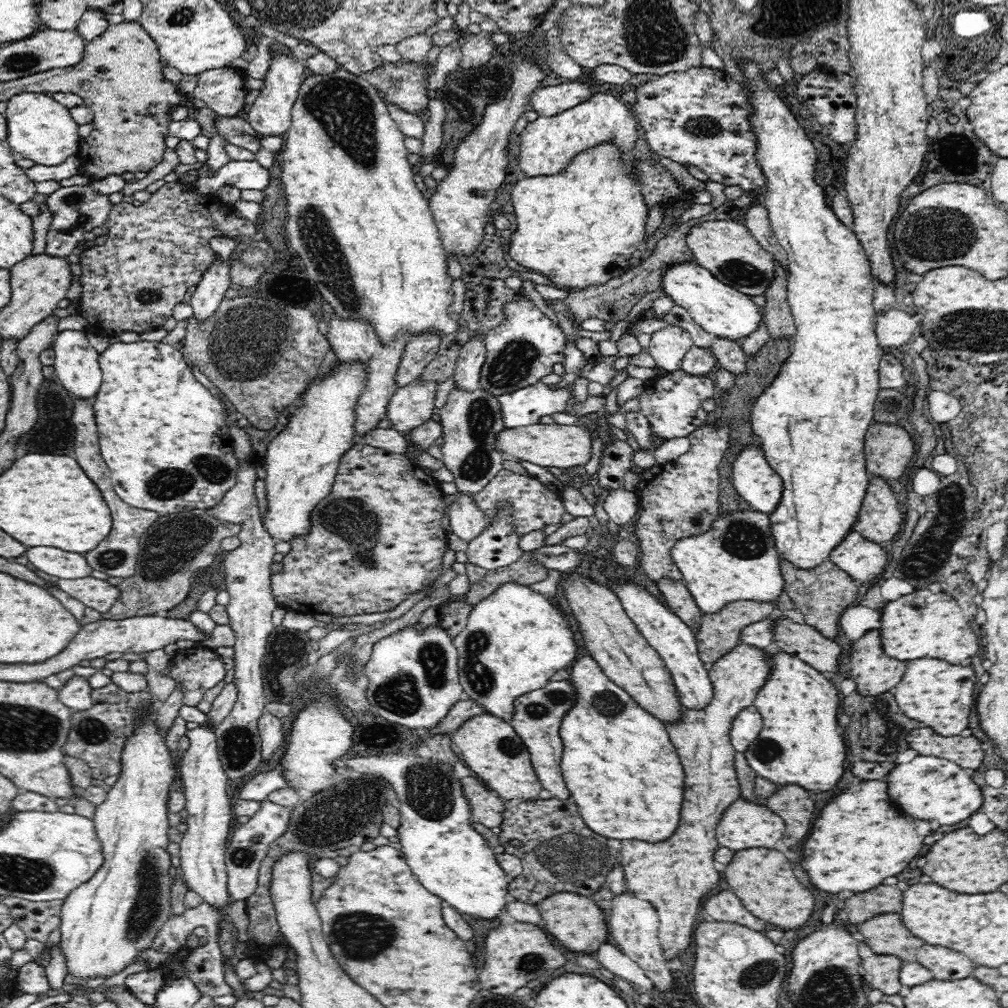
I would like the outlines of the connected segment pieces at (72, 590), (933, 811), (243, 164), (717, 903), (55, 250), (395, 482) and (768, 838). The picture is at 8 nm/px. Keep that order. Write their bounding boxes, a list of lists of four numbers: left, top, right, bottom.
[[55,575,120,612],[884,754,983,826],[191,159,271,196],[704,890,766,933],[45,184,114,256],[271,441,449,616],[715,797,785,852]]

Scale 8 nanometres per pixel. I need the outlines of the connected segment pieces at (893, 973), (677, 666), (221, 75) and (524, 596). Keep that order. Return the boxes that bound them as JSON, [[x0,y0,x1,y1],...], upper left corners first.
[[862,954,900,996],[611,578,714,710],[190,67,249,117],[453,581,576,722]]

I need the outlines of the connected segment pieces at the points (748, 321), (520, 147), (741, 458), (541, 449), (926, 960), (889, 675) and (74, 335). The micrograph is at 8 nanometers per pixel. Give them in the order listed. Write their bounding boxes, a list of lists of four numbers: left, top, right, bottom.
[[661,261,762,343],[516,91,636,177],[732,444,782,513],[495,424,592,470],[918,944,974,980],[850,630,906,697],[51,330,103,400]]

